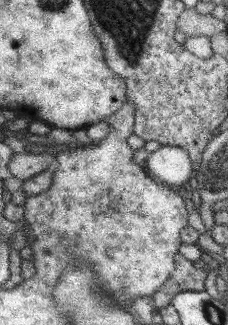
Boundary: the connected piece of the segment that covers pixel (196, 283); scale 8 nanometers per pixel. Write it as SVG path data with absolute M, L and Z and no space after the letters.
M181 254L176 255L177 266L170 279L163 285L151 298L151 305L158 309L160 307L166 307L173 302L173 299L182 292L192 292L192 291L206 291L206 277L208 277L208 272L202 265L200 268L196 267L196 263L189 261L186 257Z

